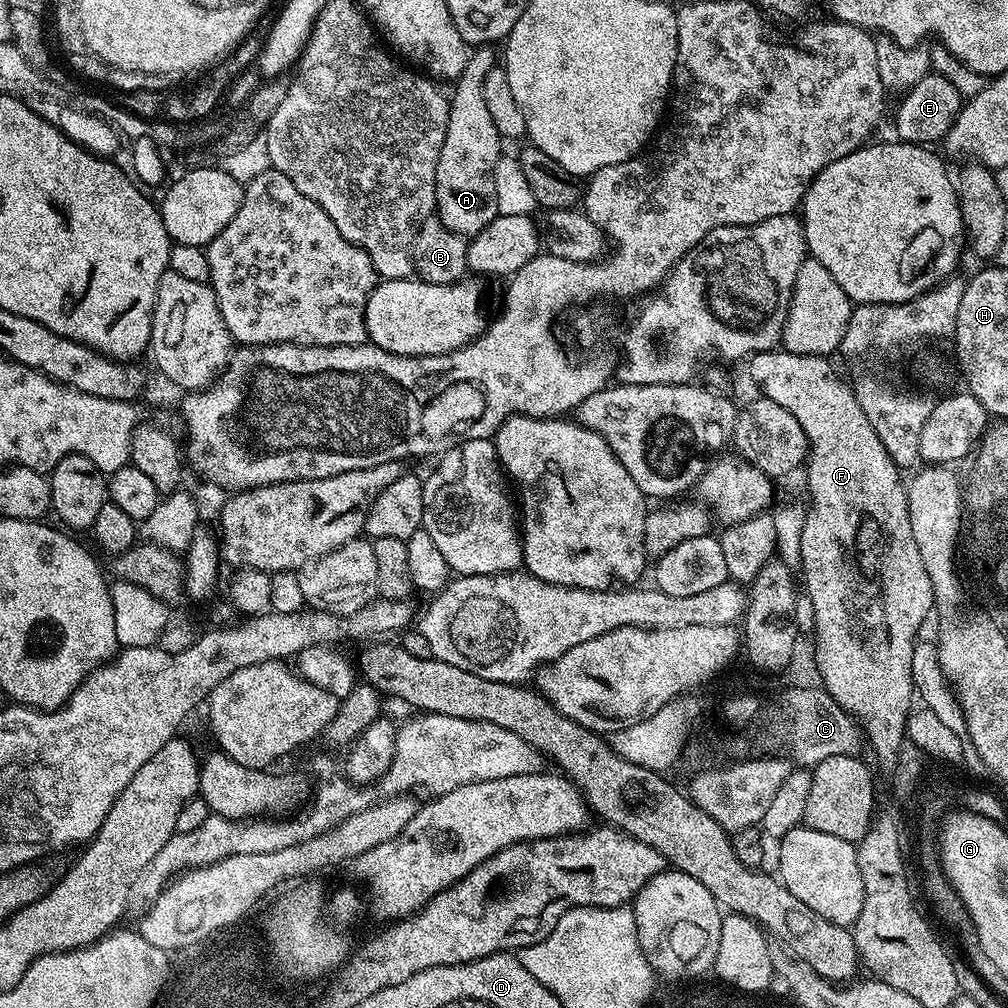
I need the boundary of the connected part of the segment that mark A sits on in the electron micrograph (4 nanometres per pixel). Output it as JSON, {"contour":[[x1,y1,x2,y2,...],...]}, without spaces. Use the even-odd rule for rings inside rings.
{"contour":[[476,46,469,51,466,70,454,82,456,88,450,92,448,102,448,125,446,126,446,138,442,142,442,150,438,154,436,163,436,210,435,215,452,232,459,236,471,238,478,235,494,218,500,215,498,210,498,198,494,194,494,166,502,155,502,137,498,134,498,126,494,126,494,118,490,114,490,106,486,106,486,94,484,83,490,74,490,70,497,67,498,52,492,46]]}

